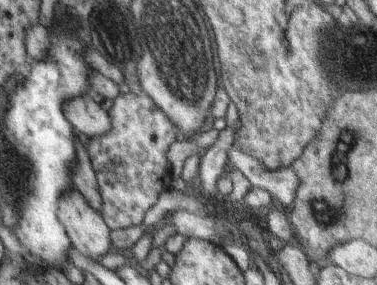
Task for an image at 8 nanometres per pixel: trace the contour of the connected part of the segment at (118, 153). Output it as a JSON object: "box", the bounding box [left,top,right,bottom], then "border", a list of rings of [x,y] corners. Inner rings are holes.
{"box":[87,94,178,230],"border":[[[117,94],[106,112],[111,128],[103,136],[89,140],[87,154],[101,196],[99,214],[109,230],[137,226],[144,213],[157,202],[158,194],[170,187],[165,152],[178,138],[175,126],[159,110],[149,96]]]}

